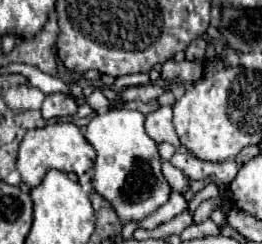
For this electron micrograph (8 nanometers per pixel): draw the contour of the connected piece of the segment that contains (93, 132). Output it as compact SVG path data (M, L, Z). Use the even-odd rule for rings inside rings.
M109 109L107 113L97 113L85 127L85 139L97 151L93 191L103 195L125 223L151 215L171 195L171 187L161 173L157 143L145 133L143 123L145 115L139 111Z

